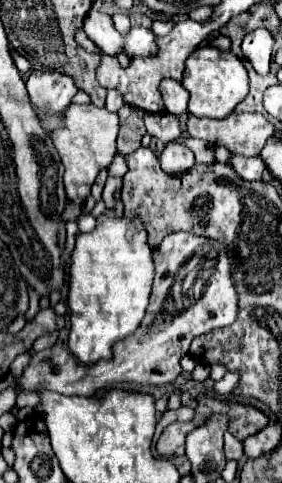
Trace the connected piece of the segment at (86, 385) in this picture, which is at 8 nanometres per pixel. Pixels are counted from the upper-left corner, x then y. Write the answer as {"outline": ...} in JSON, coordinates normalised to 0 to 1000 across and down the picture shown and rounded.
{"outline":[[[617,480],[596,484],[560,513],[546,513],[546,547],[553,547],[553,576],[539,588],[539,609],[532,609],[532,629],[518,638],[518,654],[504,663],[504,671],[482,679],[482,687],[468,687],[461,696],[447,696],[447,704],[418,704],[418,712],[404,712],[404,737],[390,745],[355,745],[348,754],[326,758],[298,758],[277,754],[277,745],[220,716],[184,716],[170,725],[128,729],[113,737],[106,758],[85,766],[85,774],[64,783],[64,791],[92,803],[92,807],[191,807],[206,816],[227,820],[255,820],[255,816],[284,816],[284,820],[326,820],[333,812],[355,812],[383,799],[397,799],[404,791],[518,791],[518,795],[596,795],[617,791],[645,762],[638,762],[638,741],[652,733],[667,733],[667,716],[681,708],[681,700],[709,696],[709,692],[738,692],[759,679],[787,679],[787,675],[816,675],[837,663],[837,600],[830,588],[816,580],[823,555],[816,555],[816,538],[809,538],[809,522],[794,513],[794,505],[780,505],[773,497],[738,497],[738,493],[709,493],[667,480]]]}

